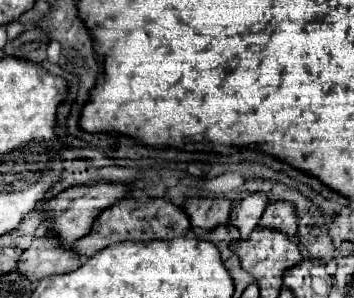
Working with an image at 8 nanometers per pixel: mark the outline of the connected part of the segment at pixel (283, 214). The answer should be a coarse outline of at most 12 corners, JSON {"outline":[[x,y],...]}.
{"outline":[[287,200],[269,202],[259,226],[297,234],[297,212]]}

